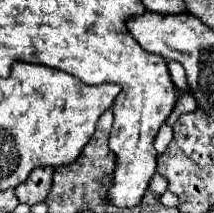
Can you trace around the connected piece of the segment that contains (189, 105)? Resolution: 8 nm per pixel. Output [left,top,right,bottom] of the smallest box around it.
[167,91,197,125]

